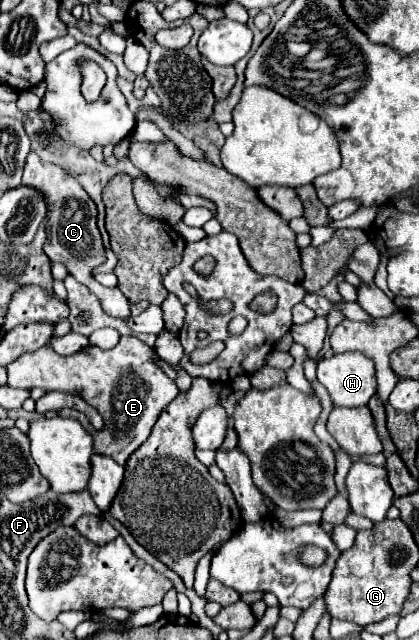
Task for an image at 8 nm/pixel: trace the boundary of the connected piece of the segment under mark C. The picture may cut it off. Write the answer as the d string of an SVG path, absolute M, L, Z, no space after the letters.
M30 152L28 154L28 160L24 164L24 176L22 176L22 184L24 186L30 186L30 188L38 188L40 192L44 192L48 196L48 214L52 216L50 218L50 224L48 224L48 242L44 246L44 252L48 254L48 258L52 262L62 262L68 272L82 284L86 284L92 293L98 296L100 300L100 306L104 308L106 314L114 316L114 318L128 318L130 316L130 302L122 296L122 292L118 287L108 288L102 284L98 284L92 276L92 270L102 264L106 260L106 254L104 254L104 244L102 244L102 236L98 232L98 226L96 226L96 204L90 200L90 196L84 192L84 188L80 184L76 184L76 178L68 176L68 172L64 172L62 168L56 168L56 164L48 164L44 160L40 160L40 156L36 156L36 152Z

